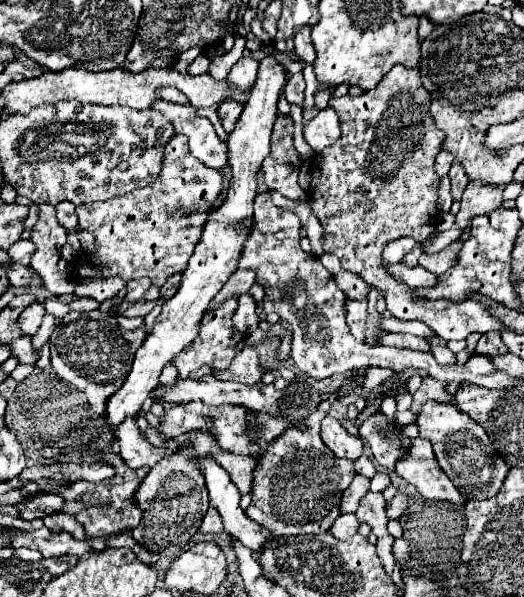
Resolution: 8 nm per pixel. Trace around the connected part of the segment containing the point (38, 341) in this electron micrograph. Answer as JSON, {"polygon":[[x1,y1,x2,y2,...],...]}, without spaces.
{"polygon":[[44,315,44,321,42,321,38,333,32,337,32,345,34,345,34,349,42,349,42,345,50,339,50,335,52,335,52,331,54,331,54,327,56,327,58,321,62,321,62,317]]}

